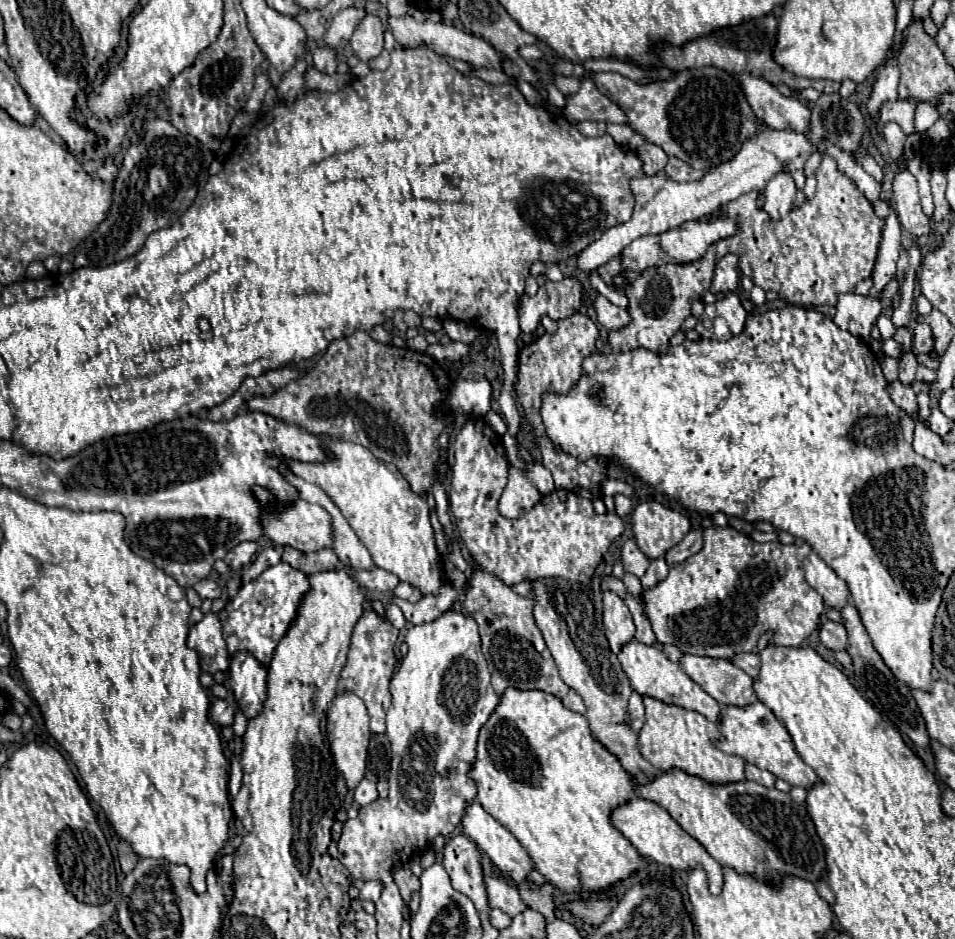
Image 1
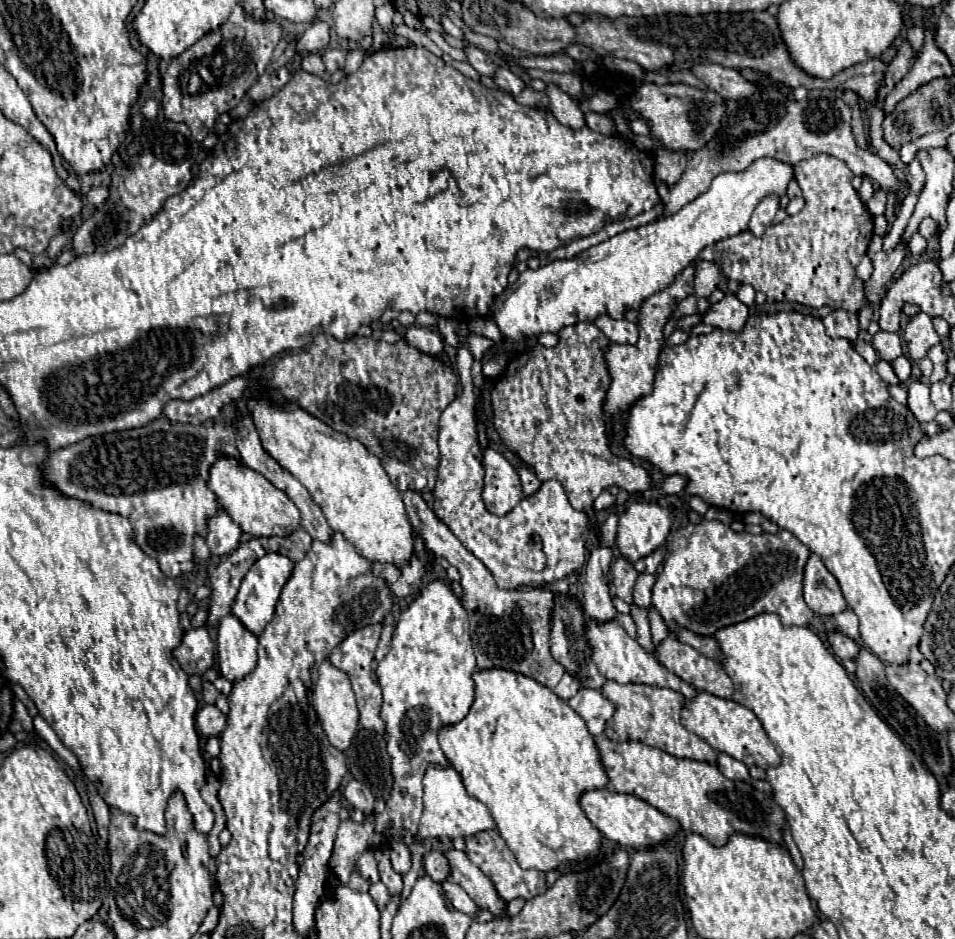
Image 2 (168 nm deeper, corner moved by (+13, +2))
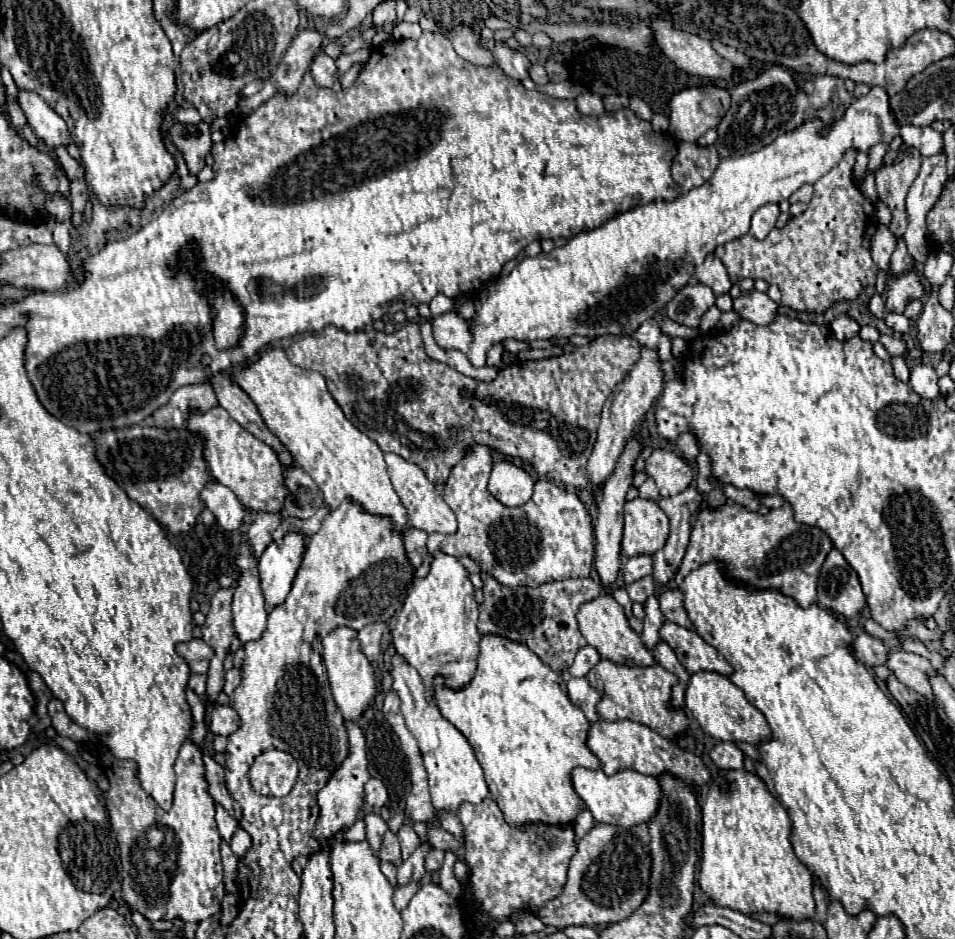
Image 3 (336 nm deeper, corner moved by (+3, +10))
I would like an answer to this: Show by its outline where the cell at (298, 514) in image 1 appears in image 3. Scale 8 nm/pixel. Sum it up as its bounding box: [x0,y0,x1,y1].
[186,405,284,513]

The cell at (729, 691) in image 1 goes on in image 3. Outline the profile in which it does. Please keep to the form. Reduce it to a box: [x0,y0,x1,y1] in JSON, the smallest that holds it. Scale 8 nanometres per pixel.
[660,621,732,675]

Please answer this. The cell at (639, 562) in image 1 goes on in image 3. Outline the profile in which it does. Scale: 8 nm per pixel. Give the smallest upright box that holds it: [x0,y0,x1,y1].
[626,577,656,605]

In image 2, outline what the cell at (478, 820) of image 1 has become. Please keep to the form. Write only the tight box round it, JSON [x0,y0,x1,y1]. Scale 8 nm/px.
[416,767,496,841]

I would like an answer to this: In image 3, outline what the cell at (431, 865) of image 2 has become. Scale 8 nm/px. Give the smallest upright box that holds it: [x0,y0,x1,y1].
[424,849,444,873]

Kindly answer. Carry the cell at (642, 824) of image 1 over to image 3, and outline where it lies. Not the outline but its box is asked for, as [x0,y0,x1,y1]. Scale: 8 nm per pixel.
[572,767,662,827]

